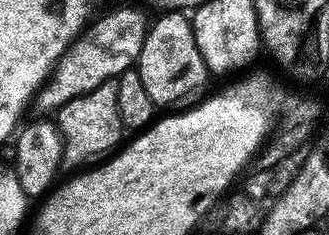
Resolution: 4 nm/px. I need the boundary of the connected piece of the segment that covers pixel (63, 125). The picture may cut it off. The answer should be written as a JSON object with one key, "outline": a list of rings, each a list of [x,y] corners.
{"outline":[[[117,82],[102,83],[81,97],[73,97],[73,101],[59,108],[57,126],[63,138],[64,168],[83,169],[114,152],[124,142],[125,134],[121,113],[117,109]]]}

